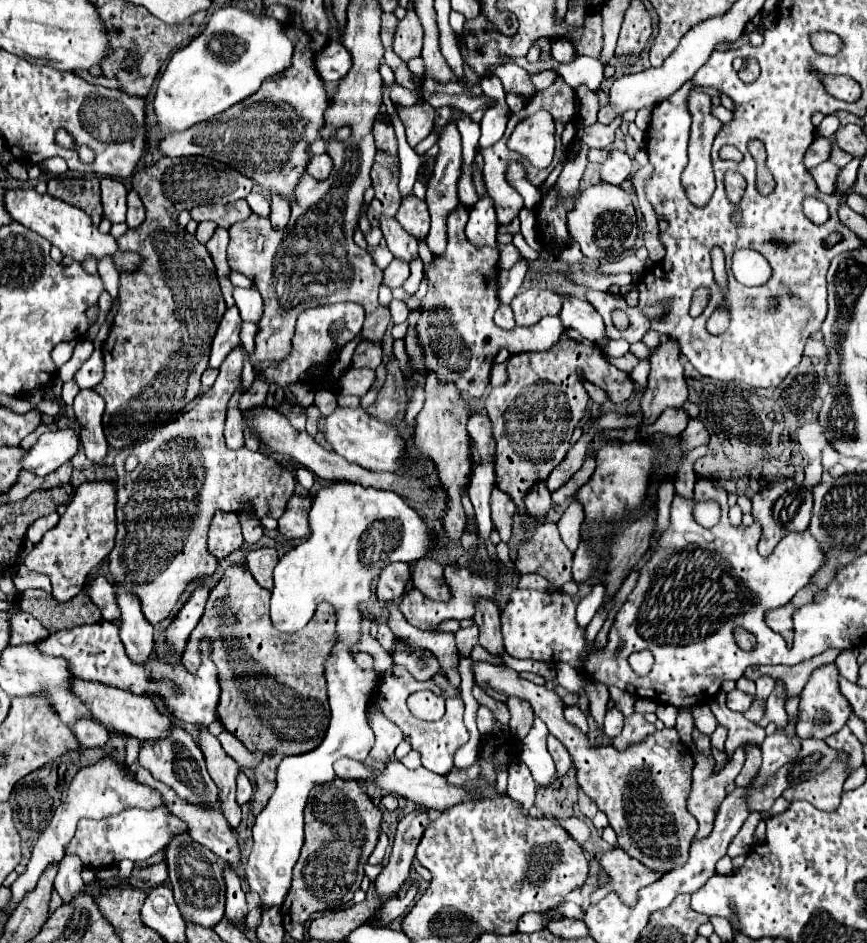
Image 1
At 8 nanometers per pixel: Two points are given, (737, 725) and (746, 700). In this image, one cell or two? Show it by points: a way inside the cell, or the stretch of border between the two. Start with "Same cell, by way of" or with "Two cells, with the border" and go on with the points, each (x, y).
Two cells, with the border (727, 694), (726, 705), (728, 705), (728, 709), (744, 714)

